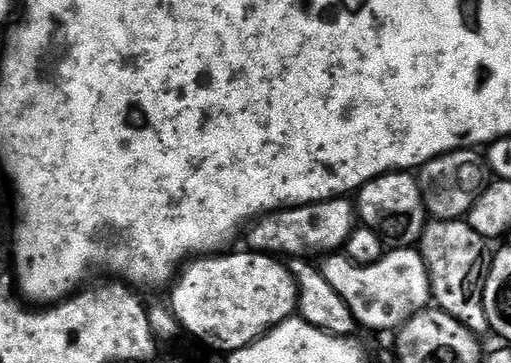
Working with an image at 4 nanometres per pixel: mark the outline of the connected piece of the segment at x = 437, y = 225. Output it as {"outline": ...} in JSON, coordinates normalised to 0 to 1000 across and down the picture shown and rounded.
{"outline":[[[838,603],[816,675],[840,744],[849,846],[879,865],[879,876],[894,876],[902,898],[932,920],[951,917],[957,906],[957,876],[949,865],[949,777],[961,752],[965,694],[953,683],[959,683],[955,661],[933,645],[912,603]]]}

